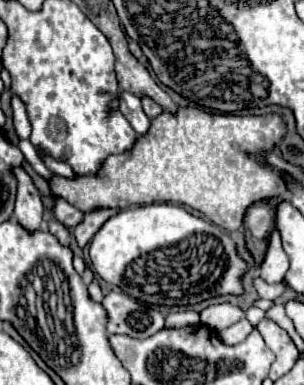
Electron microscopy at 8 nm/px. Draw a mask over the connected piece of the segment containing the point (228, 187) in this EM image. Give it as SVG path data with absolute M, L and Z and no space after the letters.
M178 108L176 114L162 112L160 116L150 120L150 132L146 136L138 136L134 148L130 152L122 152L118 156L108 156L102 162L102 168L94 176L78 176L64 178L52 174L48 180L50 190L54 196L64 198L72 206L82 212L90 212L94 208L126 208L126 206L140 206L140 204L154 204L154 202L174 202L190 206L206 218L210 218L216 226L226 230L240 230L242 216L246 208L258 200L266 200L278 196L286 190L284 180L276 174L274 168L262 168L254 158L254 154L262 160L260 150L270 150L282 138L284 124L282 118L276 114L266 116L236 116L236 114L218 114L206 112L202 108Z

